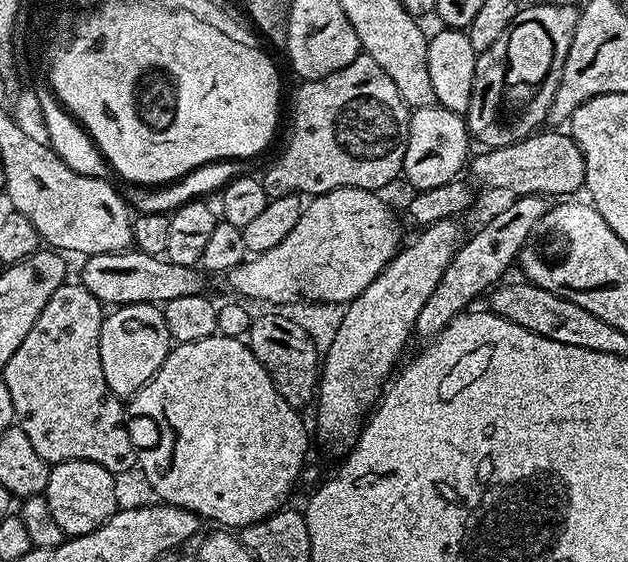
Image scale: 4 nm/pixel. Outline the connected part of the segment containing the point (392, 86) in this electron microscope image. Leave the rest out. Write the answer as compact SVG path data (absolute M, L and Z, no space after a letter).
M360 55L348 63L348 67L340 67L340 71L332 71L332 75L324 75L315 81L302 81L299 89L294 93L294 114L290 117L290 138L282 149L282 154L270 165L266 174L261 174L260 180L264 191L271 199L276 197L289 197L291 195L317 195L327 193L333 189L368 189L371 191L382 191L385 185L390 185L394 180L399 180L404 163L404 151L408 143L408 127L410 126L411 106L406 104L400 95L396 83L388 77L388 72L380 67L376 60L367 55Z

